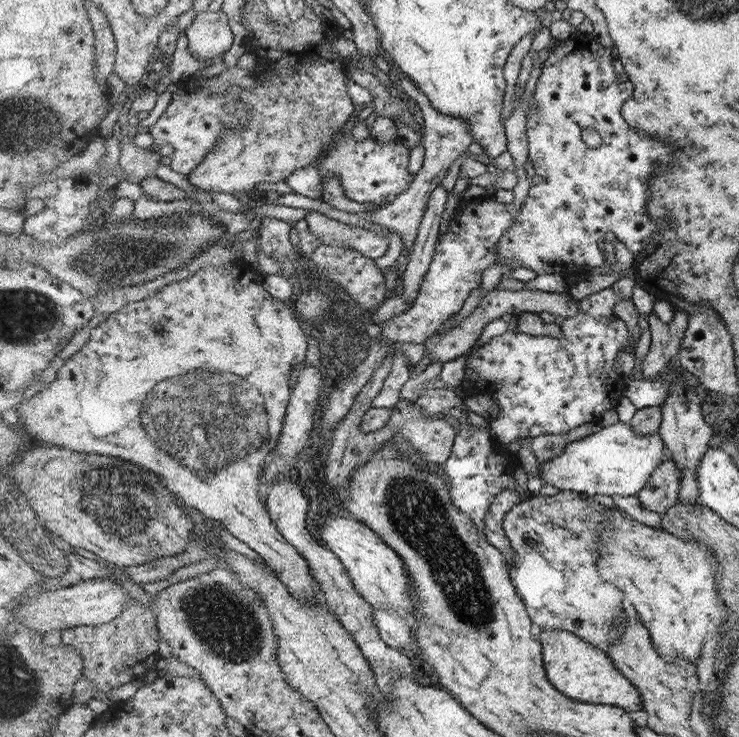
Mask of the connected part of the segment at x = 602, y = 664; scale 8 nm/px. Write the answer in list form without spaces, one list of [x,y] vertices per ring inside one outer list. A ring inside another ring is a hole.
[[[536,630],[536,635],[542,644],[543,667],[546,669],[547,679],[561,693],[585,703],[617,706],[626,712],[643,710],[639,689],[616,668],[607,652],[597,649],[595,645],[582,640],[573,632]]]

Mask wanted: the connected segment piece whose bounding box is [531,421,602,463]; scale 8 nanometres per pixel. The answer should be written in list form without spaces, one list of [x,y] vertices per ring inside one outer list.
[[[593,421],[592,424],[582,424],[570,432],[564,432],[564,434],[540,434],[540,436],[532,438],[531,449],[539,463],[544,463],[544,461],[547,463],[560,456],[570,442],[598,433],[601,428],[600,424]]]

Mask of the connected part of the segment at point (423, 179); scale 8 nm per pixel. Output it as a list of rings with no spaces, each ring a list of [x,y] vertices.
[[[401,79],[402,94],[412,102],[416,103],[422,110],[422,118],[424,119],[424,128],[426,135],[423,138],[425,159],[422,169],[418,171],[416,178],[412,181],[412,186],[408,188],[402,195],[397,196],[386,207],[379,208],[373,212],[364,212],[360,217],[365,218],[373,223],[380,224],[389,229],[396,230],[397,234],[403,242],[403,248],[406,248],[407,254],[413,253],[416,237],[419,233],[420,223],[425,213],[427,202],[429,201],[431,192],[439,185],[442,178],[447,175],[448,168],[452,166],[452,162],[460,155],[468,151],[468,146],[473,140],[469,134],[469,120],[458,119],[438,112],[428,100],[428,97],[420,91],[412,80]]]

